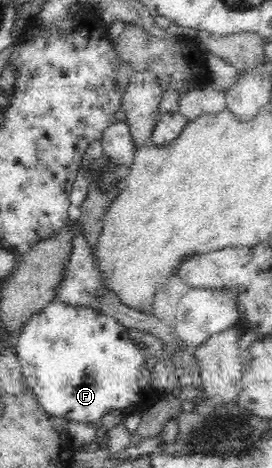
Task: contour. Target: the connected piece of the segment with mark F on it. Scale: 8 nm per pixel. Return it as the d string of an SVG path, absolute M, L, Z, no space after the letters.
M51 301L50 304L46 304L42 310L38 310L36 314L32 314L32 316L24 322L24 326L20 332L18 332L16 340L21 369L23 376L25 376L25 380L27 380L27 386L34 394L36 394L40 405L49 416L64 416L69 418L70 421L94 424L105 414L114 412L114 410L123 412L126 408L130 406L138 406L138 404L146 409L149 407L148 404L151 400L156 401L160 398L160 394L157 391L154 391L153 386L151 386L148 380L150 370L146 369L146 365L144 365L145 358L144 355L142 355L142 351L140 351L138 346L126 337L126 331L124 331L124 328L125 326L120 324L116 319L110 318L109 316L102 314L100 311L88 307L72 306L70 304L54 301Z

